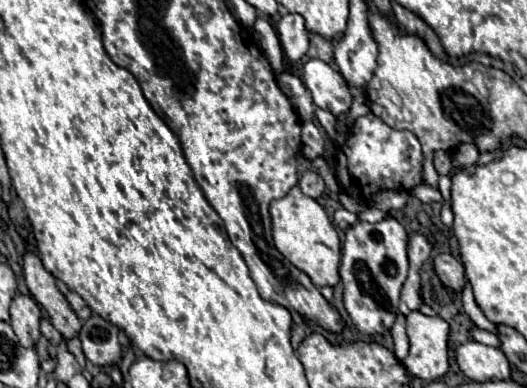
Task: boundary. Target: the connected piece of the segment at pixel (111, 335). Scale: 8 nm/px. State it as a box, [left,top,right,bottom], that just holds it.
[80,316,120,366]

